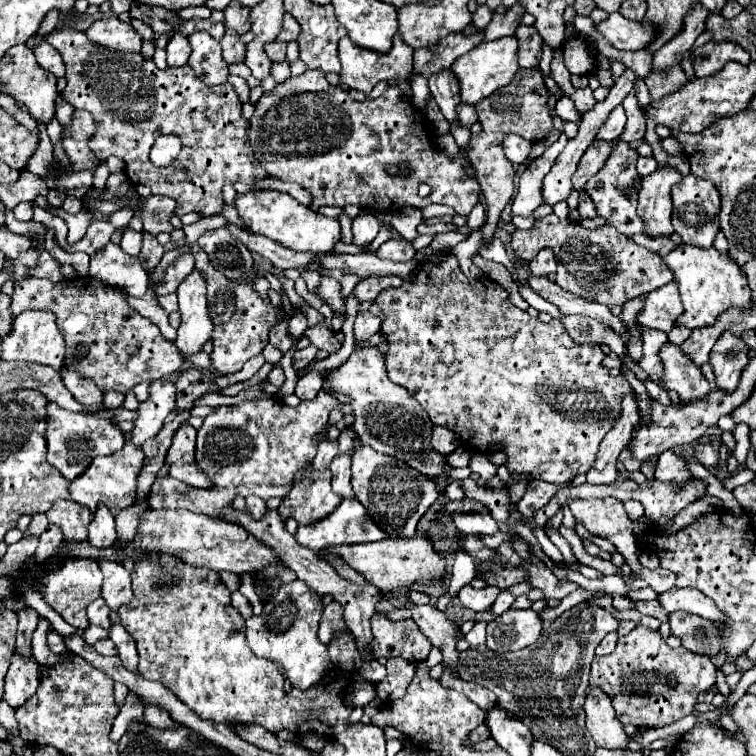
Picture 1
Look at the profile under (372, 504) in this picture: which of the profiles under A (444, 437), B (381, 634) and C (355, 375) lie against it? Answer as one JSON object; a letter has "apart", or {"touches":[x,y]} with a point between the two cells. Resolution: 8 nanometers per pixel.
{"A":"apart","B":"apart","C":{"touches":[400,460]}}

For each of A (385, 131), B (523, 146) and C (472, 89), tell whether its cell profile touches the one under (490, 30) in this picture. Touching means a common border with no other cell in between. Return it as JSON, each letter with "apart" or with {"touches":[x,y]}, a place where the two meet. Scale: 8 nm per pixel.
{"A":"apart","B":"apart","C":{"touches":[498,38]}}

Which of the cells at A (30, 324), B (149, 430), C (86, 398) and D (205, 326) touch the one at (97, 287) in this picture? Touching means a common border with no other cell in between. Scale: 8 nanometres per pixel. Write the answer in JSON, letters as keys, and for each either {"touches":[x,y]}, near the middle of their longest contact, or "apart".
{"A":{"touches":[56,325]},"B":{"touches":[160,378]},"C":{"touches":[84,377]},"D":{"touches":[179,353]}}

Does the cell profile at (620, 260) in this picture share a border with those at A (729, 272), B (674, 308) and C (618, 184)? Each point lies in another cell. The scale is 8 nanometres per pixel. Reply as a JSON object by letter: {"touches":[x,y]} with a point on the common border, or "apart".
{"A":{"touches":[668,268]},"B":{"touches":[656,288]},"C":{"touches":[618,230]}}

